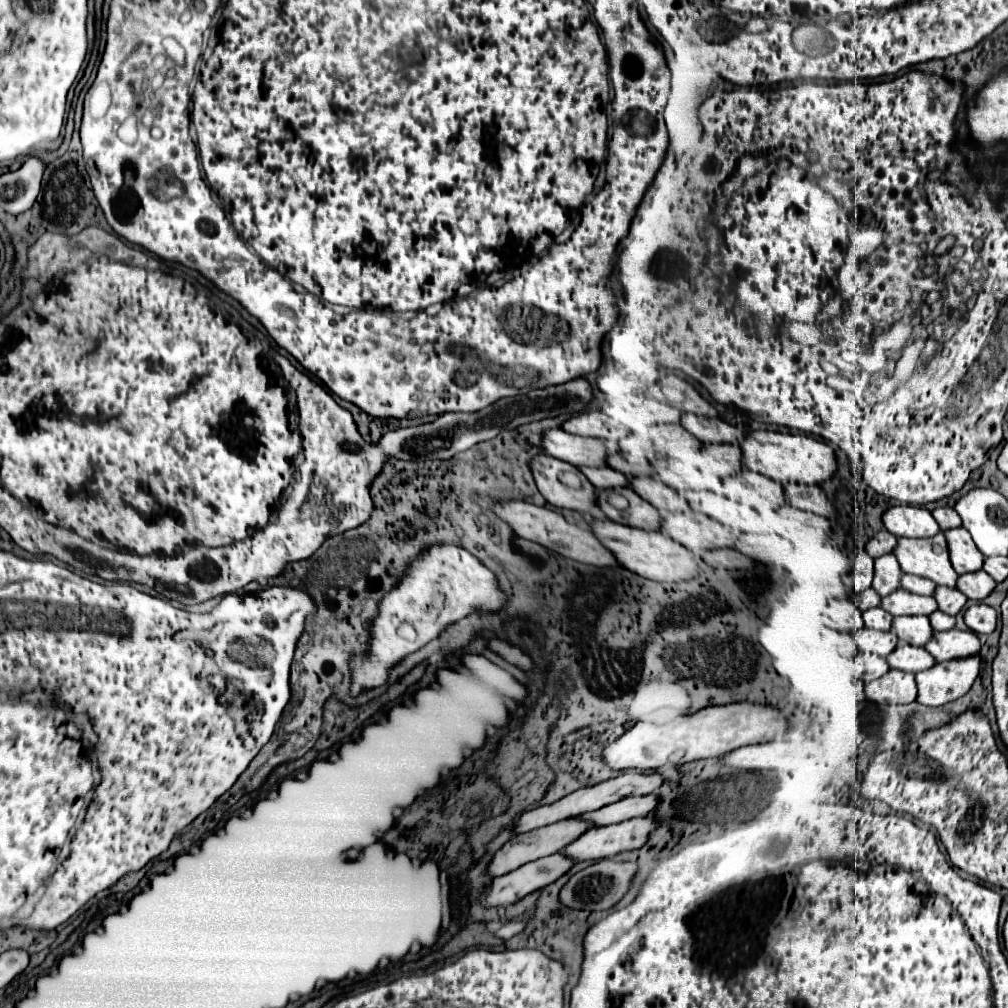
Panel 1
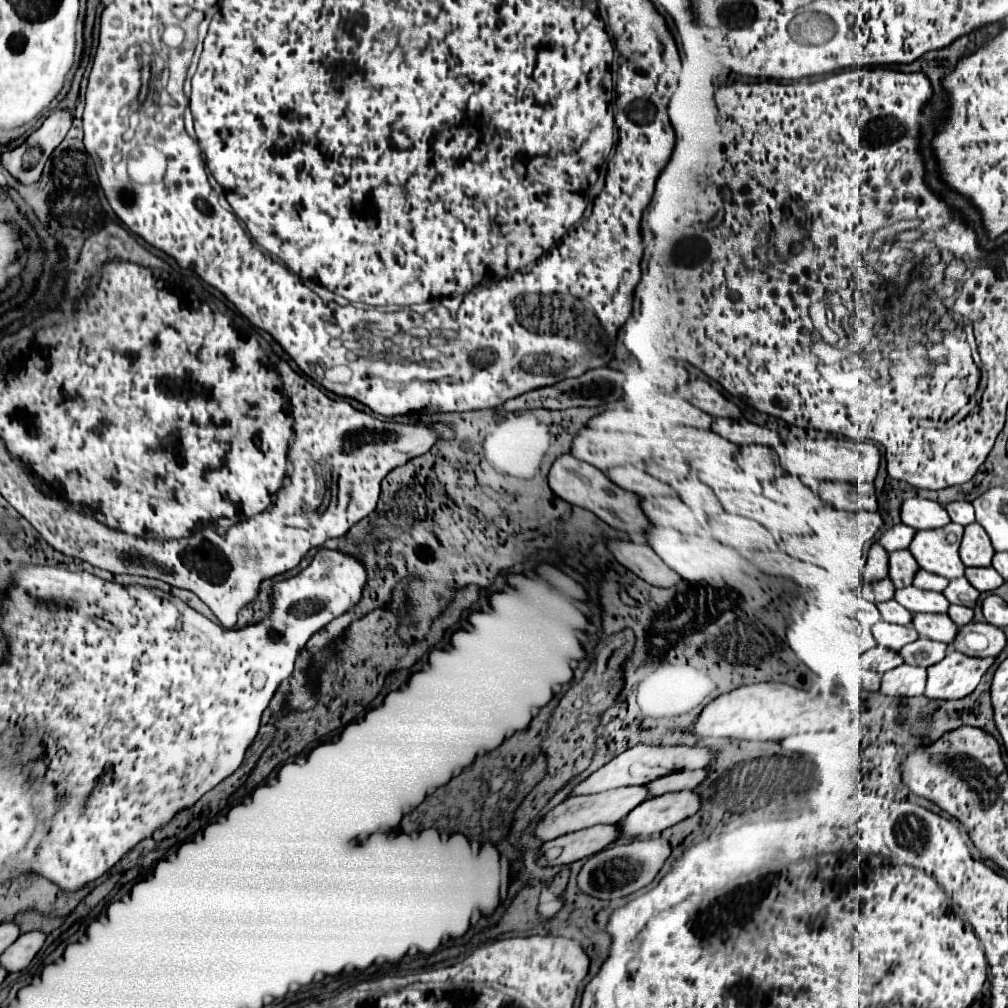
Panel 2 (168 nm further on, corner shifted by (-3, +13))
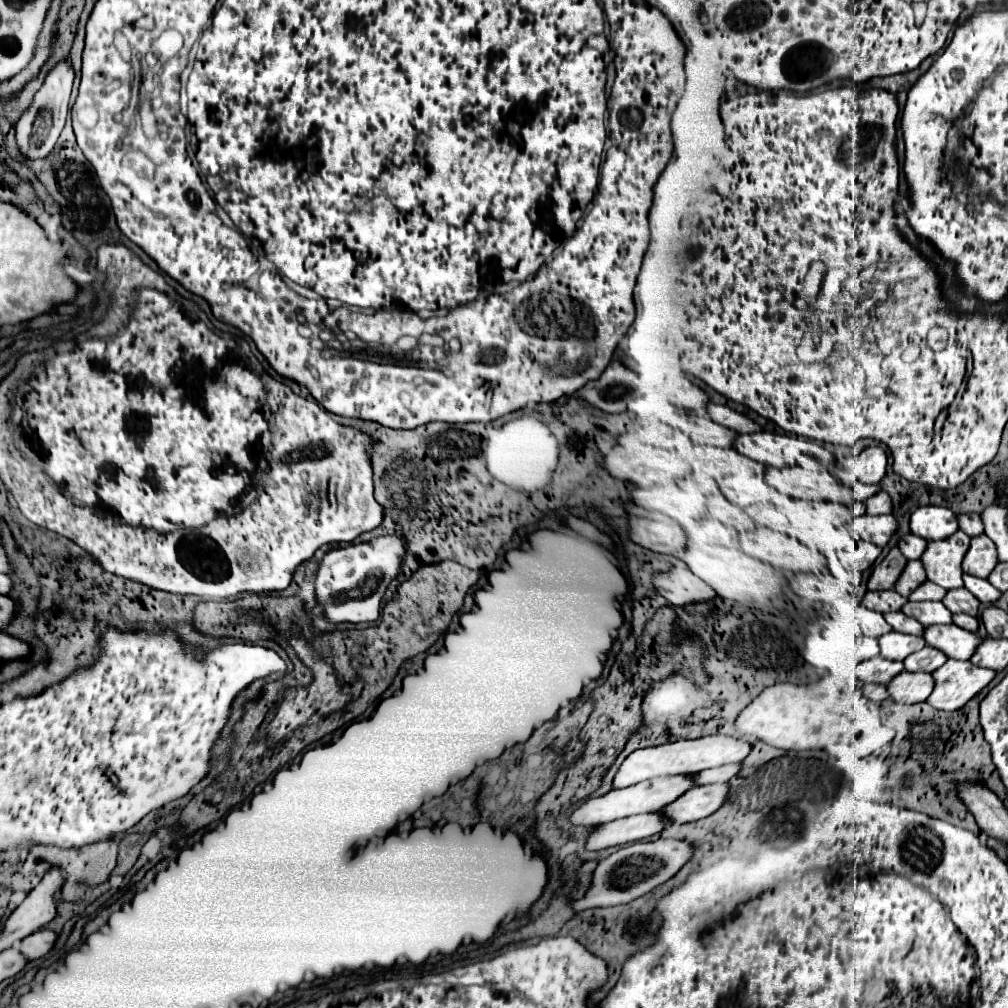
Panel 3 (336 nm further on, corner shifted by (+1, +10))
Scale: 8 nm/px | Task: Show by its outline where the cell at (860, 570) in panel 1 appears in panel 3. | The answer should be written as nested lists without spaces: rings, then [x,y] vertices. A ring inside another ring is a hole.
[[[892,548],[874,568],[868,578],[868,590],[888,590],[894,586],[896,578],[900,576],[906,558],[900,554],[898,548]]]

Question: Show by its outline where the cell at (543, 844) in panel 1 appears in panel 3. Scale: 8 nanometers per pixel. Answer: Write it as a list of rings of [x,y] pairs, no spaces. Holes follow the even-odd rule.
[[[664,776],[664,778],[652,778],[644,780],[640,784],[622,788],[622,790],[610,790],[604,796],[598,798],[588,798],[584,800],[572,814],[570,814],[570,824],[574,826],[598,826],[604,822],[612,822],[618,818],[634,816],[634,814],[644,814],[644,812],[656,812],[660,806],[670,804],[678,796],[684,794],[684,790],[692,788],[694,784],[688,784],[688,776]]]

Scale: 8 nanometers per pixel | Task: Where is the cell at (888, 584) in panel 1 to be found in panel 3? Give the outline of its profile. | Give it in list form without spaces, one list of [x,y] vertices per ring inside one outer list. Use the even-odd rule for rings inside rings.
[[[908,560],[906,566],[904,566],[904,570],[902,570],[902,574],[900,574],[900,578],[894,584],[894,590],[900,596],[908,598],[912,594],[912,590],[918,584],[922,584],[924,580],[926,580],[926,576],[924,576],[924,566],[920,564],[920,560]]]

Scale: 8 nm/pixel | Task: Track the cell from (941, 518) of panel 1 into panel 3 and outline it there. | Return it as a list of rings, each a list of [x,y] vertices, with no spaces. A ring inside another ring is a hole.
[[[958,514],[958,528],[970,536],[978,536],[984,532],[984,526],[978,514]]]

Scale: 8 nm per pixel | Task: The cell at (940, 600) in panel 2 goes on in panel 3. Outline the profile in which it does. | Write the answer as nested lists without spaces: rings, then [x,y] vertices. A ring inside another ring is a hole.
[[[908,600],[902,606],[902,612],[910,618],[916,618],[922,626],[928,624],[950,624],[952,622],[952,614],[950,610],[942,604],[942,602],[912,602]]]

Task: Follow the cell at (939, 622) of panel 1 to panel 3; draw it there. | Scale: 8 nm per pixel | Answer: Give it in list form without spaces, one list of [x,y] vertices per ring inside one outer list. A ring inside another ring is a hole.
[[[954,614],[952,620],[954,620],[960,628],[964,628],[964,630],[976,632],[976,628],[978,628],[978,620],[976,620],[974,616],[968,616],[968,614]]]

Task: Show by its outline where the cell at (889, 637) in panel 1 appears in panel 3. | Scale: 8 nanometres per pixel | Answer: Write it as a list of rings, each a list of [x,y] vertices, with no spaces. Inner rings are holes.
[[[894,630],[880,636],[878,642],[880,642],[880,656],[888,660],[904,660],[908,654],[918,652],[926,646],[922,636],[908,636]]]

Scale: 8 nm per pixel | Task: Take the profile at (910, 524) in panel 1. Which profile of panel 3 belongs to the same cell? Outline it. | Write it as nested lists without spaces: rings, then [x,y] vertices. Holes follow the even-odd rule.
[[[918,506],[910,516],[910,530],[924,540],[944,540],[958,530],[956,514],[944,506]]]

